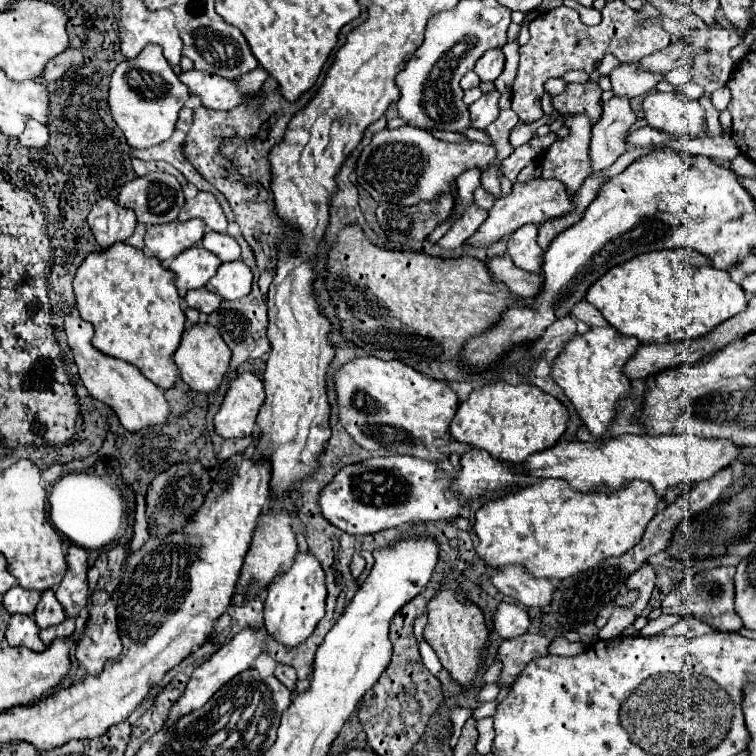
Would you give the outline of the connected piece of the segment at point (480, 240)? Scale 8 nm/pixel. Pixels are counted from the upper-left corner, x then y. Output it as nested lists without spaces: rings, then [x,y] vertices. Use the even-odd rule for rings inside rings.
[[[529,180],[525,184],[515,182],[511,194],[501,196],[499,200],[495,200],[493,208],[489,210],[487,220],[477,228],[477,232],[473,236],[469,236],[465,240],[467,246],[477,246],[477,248],[489,248],[493,244],[497,244],[503,238],[509,238],[515,230],[519,230],[521,226],[533,222],[537,226],[553,220],[553,218],[561,218],[567,212],[573,210],[571,204],[571,196],[565,192],[565,188],[561,188],[561,184],[557,184],[555,180]]]

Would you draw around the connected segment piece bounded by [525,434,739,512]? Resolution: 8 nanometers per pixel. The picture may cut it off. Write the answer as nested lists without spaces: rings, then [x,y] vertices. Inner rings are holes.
[[[623,434],[617,438],[603,438],[595,442],[569,442],[559,440],[553,448],[539,452],[537,456],[531,456],[525,462],[525,472],[531,476],[543,476],[543,478],[565,478],[569,484],[581,492],[589,492],[599,488],[601,484],[607,484],[609,488],[617,490],[627,480],[643,480],[649,482],[655,492],[661,497],[657,511],[662,512],[667,504],[664,501],[667,486],[673,484],[695,484],[699,480],[711,478],[721,468],[729,466],[739,456],[739,448],[729,440],[713,440],[713,438],[701,438],[693,434],[659,434],[659,436],[637,436],[637,434]]]

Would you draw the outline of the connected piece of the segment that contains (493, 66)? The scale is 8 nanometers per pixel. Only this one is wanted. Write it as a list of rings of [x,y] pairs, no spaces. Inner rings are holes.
[[[493,48],[477,60],[475,74],[481,78],[481,82],[495,82],[501,76],[503,66],[505,66],[505,56],[501,48]]]

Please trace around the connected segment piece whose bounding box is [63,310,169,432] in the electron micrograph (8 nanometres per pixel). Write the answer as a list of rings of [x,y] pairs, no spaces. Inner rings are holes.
[[[71,310],[65,314],[63,318],[63,330],[67,334],[67,342],[69,348],[73,352],[73,360],[79,366],[79,376],[85,384],[85,388],[89,390],[89,394],[101,402],[105,402],[107,406],[111,406],[115,410],[115,414],[119,416],[121,424],[129,430],[129,432],[139,432],[151,424],[165,424],[167,416],[169,416],[169,404],[163,396],[163,388],[159,388],[157,384],[153,384],[149,378],[145,378],[137,366],[107,356],[103,352],[97,352],[97,348],[91,344],[93,340],[93,324],[85,322],[77,310]]]

